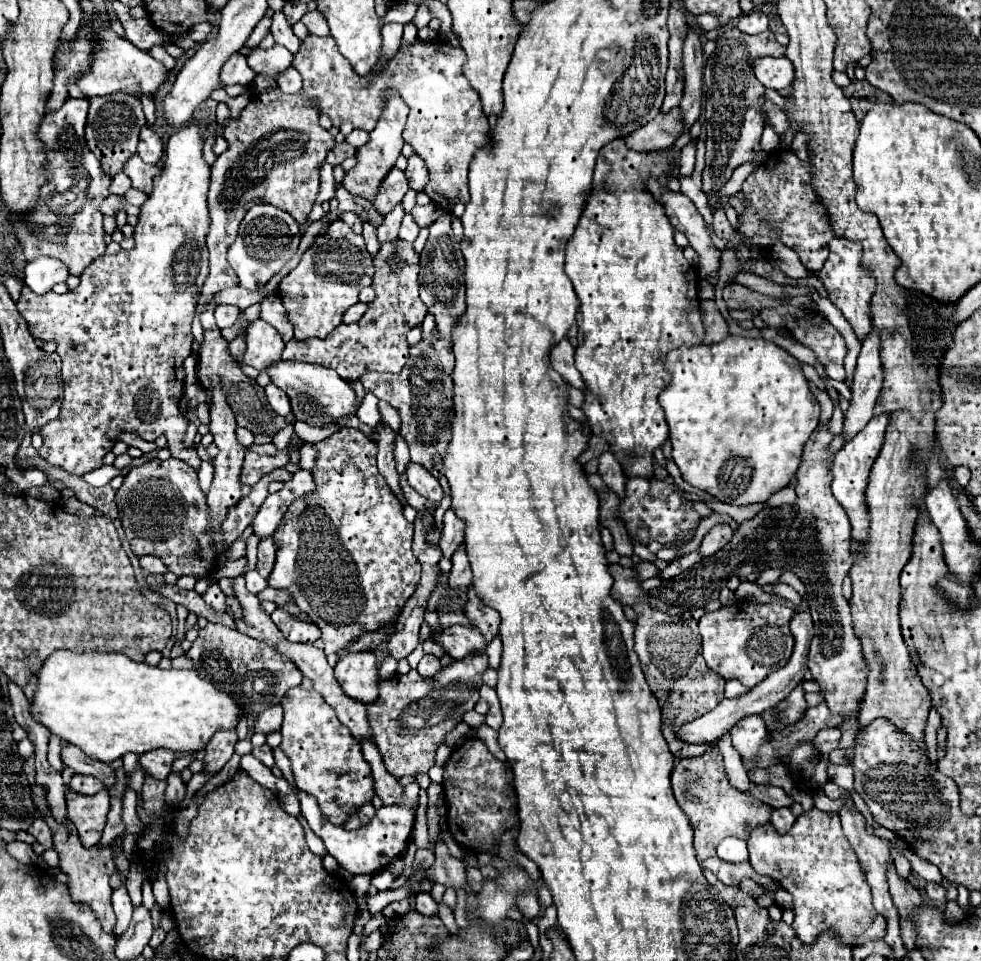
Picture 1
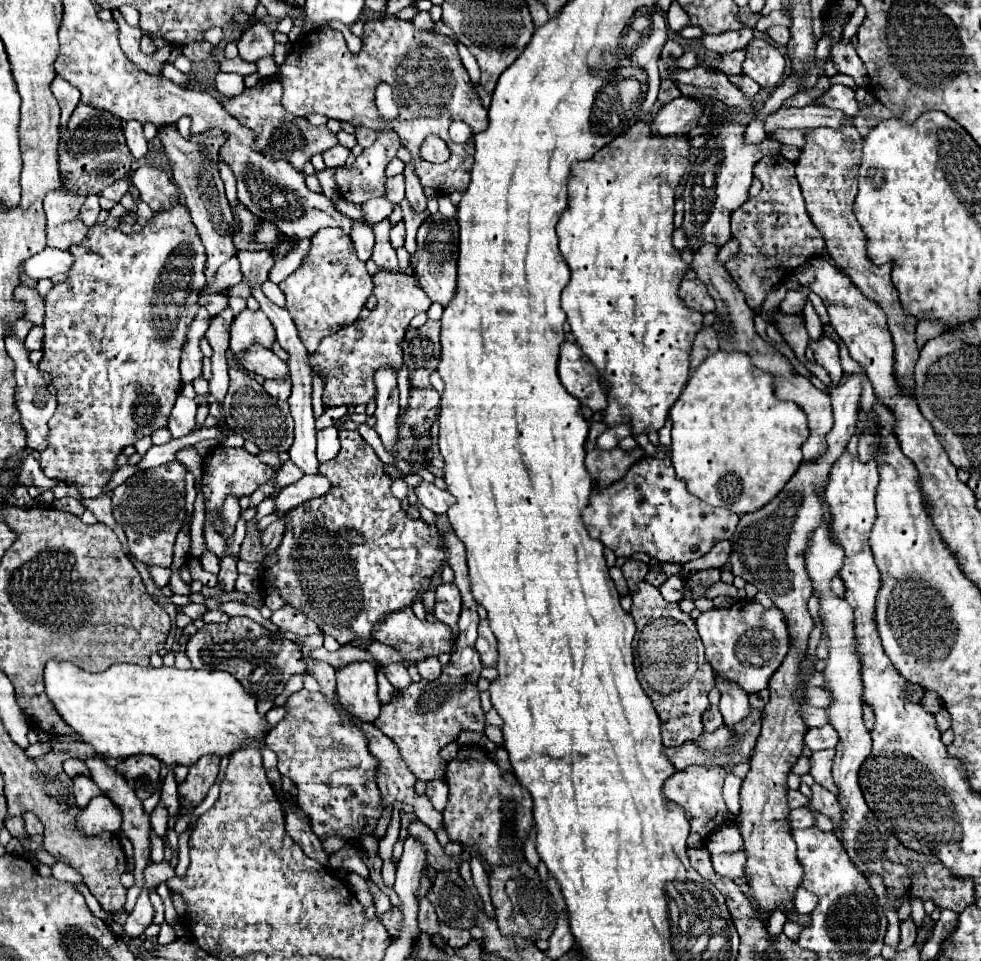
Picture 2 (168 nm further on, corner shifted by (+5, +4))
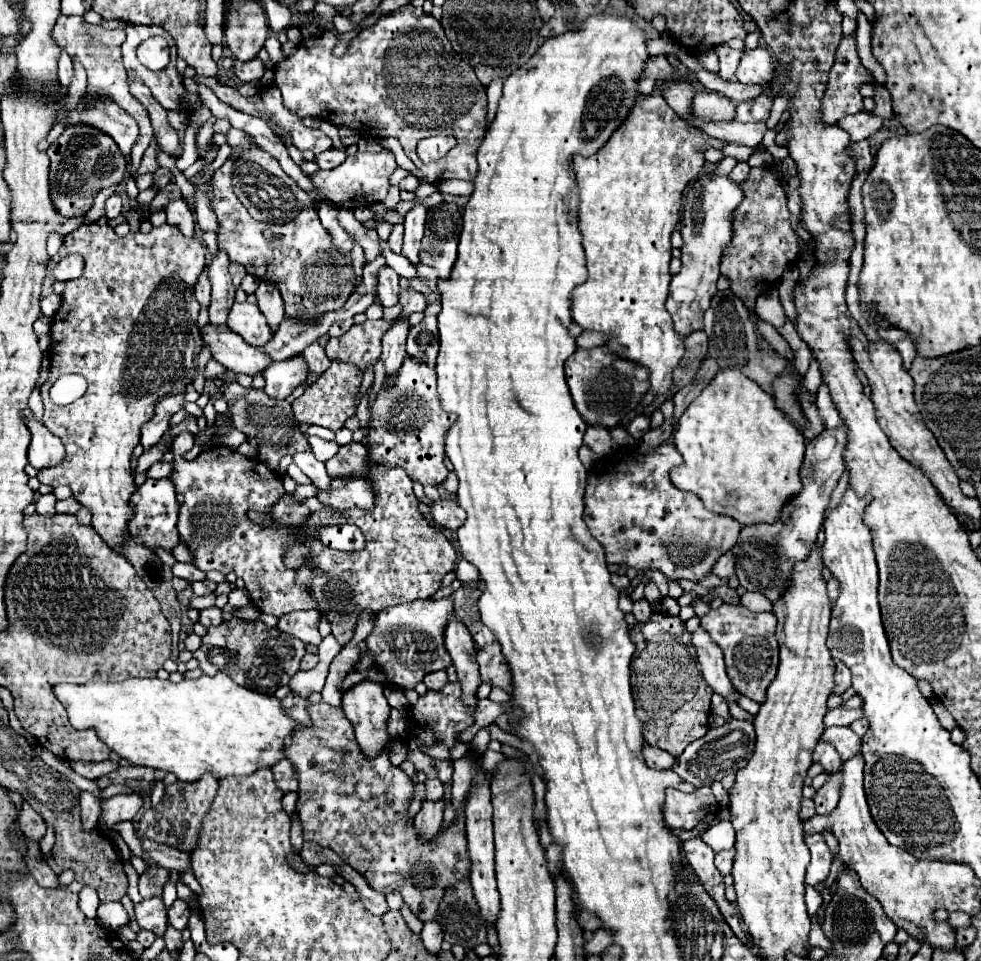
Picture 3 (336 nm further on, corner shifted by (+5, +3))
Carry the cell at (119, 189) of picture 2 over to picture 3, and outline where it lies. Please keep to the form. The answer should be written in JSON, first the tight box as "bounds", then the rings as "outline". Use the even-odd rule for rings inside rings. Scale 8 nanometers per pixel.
{"bounds":[105,193,123,219],"outline":[[[113,193],[105,203],[105,217],[115,219],[121,213],[121,209],[123,209],[123,199],[119,193]]]}

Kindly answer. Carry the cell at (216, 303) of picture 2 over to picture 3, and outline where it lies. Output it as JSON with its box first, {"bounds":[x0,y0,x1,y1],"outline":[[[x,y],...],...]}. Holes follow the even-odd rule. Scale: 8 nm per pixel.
{"bounds":[195,273,211,307],"outline":[[[201,273],[197,285],[195,285],[195,297],[203,307],[209,307],[211,301],[211,289],[209,289],[209,279],[205,277],[205,273]]]}

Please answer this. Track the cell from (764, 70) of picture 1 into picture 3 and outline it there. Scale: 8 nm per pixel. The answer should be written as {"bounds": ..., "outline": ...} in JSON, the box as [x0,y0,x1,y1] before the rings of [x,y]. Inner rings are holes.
{"bounds":[735,49,777,85],"outline":[[[745,49],[741,63],[735,71],[737,81],[741,83],[757,83],[757,85],[769,85],[773,81],[777,69],[777,61],[767,49]]]}

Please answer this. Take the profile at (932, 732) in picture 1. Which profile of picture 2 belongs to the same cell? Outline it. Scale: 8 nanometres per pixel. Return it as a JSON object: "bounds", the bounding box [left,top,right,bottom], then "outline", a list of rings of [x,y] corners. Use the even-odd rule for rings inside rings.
{"bounds":[921,690,941,712],"outline":[[[927,690],[925,696],[923,696],[923,700],[921,700],[921,704],[923,704],[925,708],[929,708],[929,712],[939,712],[939,708],[941,708],[941,698],[939,698],[935,692]]]}

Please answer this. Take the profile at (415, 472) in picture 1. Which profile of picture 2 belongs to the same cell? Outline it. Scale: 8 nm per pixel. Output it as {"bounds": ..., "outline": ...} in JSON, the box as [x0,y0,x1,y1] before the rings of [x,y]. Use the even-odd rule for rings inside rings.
{"bounds":[417,482,453,516],"outline":[[[423,482],[419,488],[417,488],[417,498],[421,502],[421,506],[429,508],[431,512],[435,512],[437,516],[439,514],[447,514],[447,510],[453,506],[453,496],[445,490],[439,490],[435,484],[427,484]]]}

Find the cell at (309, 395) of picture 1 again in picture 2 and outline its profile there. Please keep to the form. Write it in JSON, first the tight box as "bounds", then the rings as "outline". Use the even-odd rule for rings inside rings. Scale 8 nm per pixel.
{"bounds":[235,344,289,378],"outline":[[[251,344],[245,350],[245,356],[235,356],[237,364],[253,374],[259,374],[263,378],[285,378],[289,376],[289,368],[287,364],[273,354],[271,350],[267,350],[261,344]]]}

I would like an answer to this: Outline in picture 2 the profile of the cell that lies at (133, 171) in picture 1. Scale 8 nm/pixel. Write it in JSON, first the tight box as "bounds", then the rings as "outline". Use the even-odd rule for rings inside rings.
{"bounds":[131,166,179,212],"outline":[[[139,166],[131,174],[131,184],[139,190],[141,200],[147,202],[153,212],[159,212],[161,208],[173,208],[173,204],[179,200],[177,186],[171,182],[171,178],[153,166]]]}

